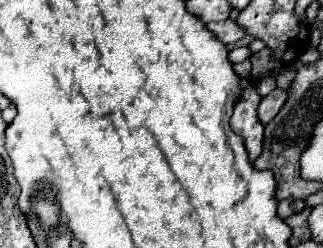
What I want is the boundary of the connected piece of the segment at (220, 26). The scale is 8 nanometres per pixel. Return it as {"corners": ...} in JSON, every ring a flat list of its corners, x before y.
{"corners":[[226,19,226,21,220,21,220,23,210,23,208,27,218,37,222,37,222,41,226,41,228,45,240,41,242,37,246,37,246,29,242,25,238,25,234,19]]}

